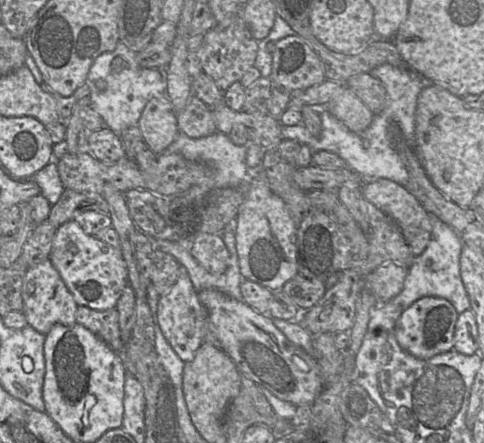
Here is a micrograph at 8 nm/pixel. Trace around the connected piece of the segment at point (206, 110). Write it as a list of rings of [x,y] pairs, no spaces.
[[[194,94],[182,109],[176,111],[176,118],[179,132],[191,138],[206,137],[217,130],[211,108]]]

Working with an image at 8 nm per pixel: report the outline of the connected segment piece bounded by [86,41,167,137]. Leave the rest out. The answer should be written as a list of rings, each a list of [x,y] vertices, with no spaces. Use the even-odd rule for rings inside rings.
[[[120,41],[112,52],[102,53],[94,60],[88,72],[86,84],[90,88],[91,107],[119,137],[125,129],[138,125],[148,101],[154,97],[164,96],[167,88],[165,70],[140,66],[137,53]],[[98,79],[106,82],[103,91],[95,88],[94,83]]]

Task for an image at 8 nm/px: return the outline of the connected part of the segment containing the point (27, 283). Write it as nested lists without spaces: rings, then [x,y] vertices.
[[[50,260],[26,271],[22,280],[21,295],[27,324],[41,334],[46,335],[56,324],[70,326],[76,323],[75,313],[78,305]]]

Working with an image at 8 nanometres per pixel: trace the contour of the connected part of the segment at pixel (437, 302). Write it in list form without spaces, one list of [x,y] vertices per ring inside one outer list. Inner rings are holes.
[[[425,296],[416,300],[403,313],[395,325],[395,337],[399,345],[419,359],[429,359],[454,348],[454,332],[458,313],[446,299]]]

